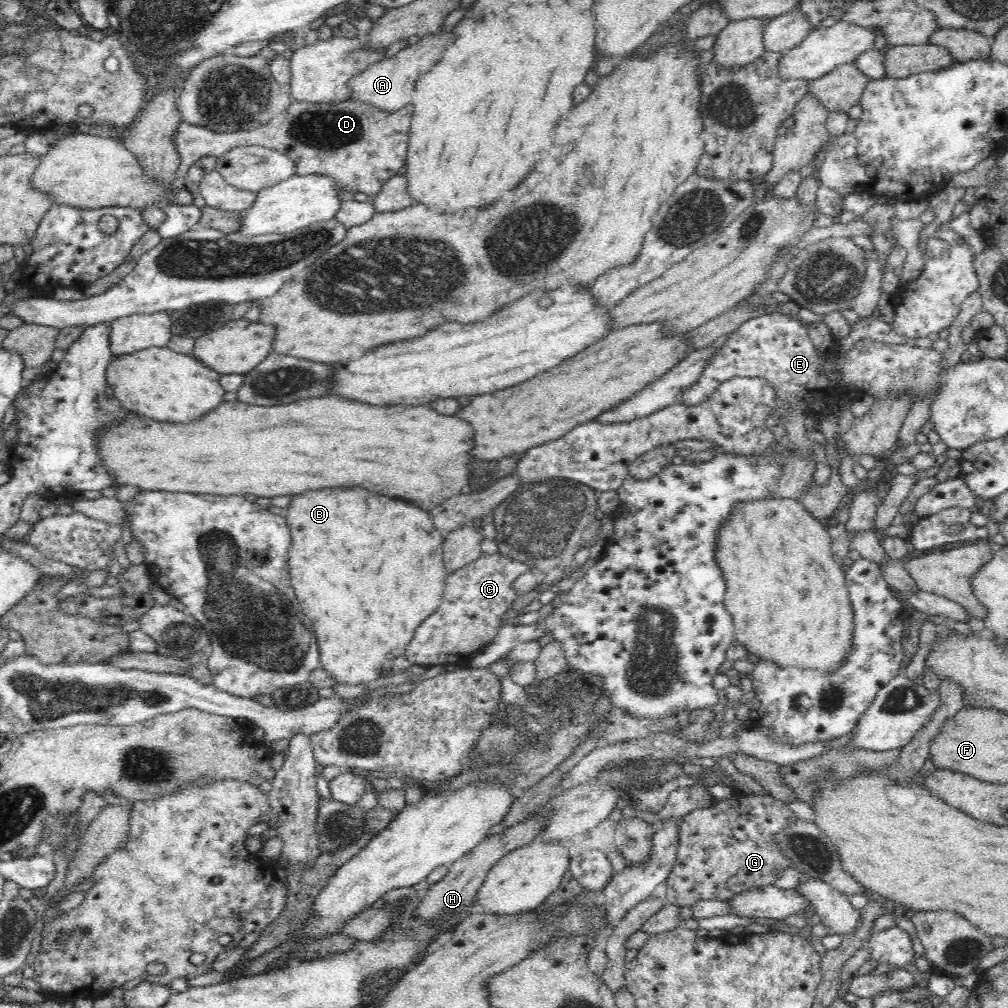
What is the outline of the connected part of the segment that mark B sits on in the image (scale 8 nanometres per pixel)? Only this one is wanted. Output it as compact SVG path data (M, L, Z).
M336 488L336 490L322 490L322 492L320 490L304 492L294 502L291 501L283 513L292 537L292 546L288 550L291 585L294 587L295 595L300 601L304 613L312 622L320 650L321 668L326 670L330 678L336 680L338 685L371 684L371 682L383 678L386 672L392 671L394 659L404 656L420 624L429 618L429 615L434 614L442 604L448 575L442 550L444 532L433 525L432 519L424 510L420 510L412 504L406 504L406 502L394 502L392 498L368 492L364 488Z

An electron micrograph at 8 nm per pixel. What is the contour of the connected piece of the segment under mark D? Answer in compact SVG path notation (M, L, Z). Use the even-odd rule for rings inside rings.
M351 99L342 102L298 102L292 100L283 113L277 114L266 124L255 130L239 131L234 133L218 133L209 130L202 125L192 125L183 122L178 126L174 135L174 145L180 154L180 166L175 173L172 182L172 196L170 202L176 205L191 205L193 200L191 194L185 188L185 179L189 168L204 156L220 157L238 147L262 146L277 152L287 154L295 163L295 175L327 175L334 179L340 188L351 193L364 193L370 199L376 197L387 180L398 175L398 170L405 165L408 144L410 141L410 125L413 106L407 104L404 108L394 112L378 110L362 102L354 102Z

